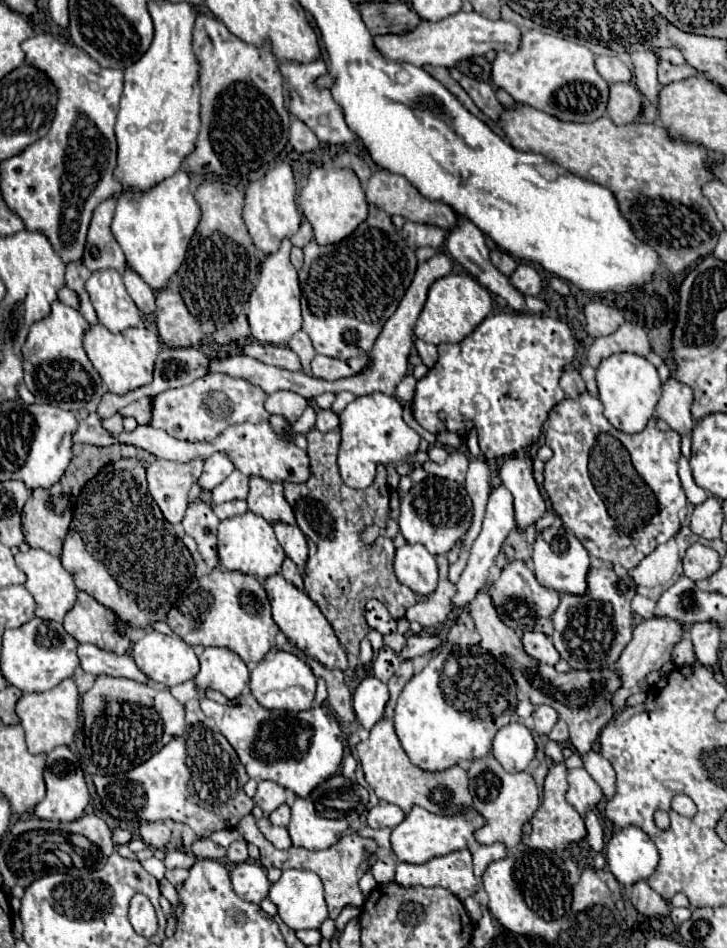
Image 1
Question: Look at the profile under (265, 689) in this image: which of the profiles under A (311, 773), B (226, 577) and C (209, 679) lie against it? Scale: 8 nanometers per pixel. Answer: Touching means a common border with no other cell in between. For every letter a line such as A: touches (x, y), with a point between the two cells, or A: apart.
A: touches (274, 709)
B: touches (265, 656)
C: touches (248, 679)

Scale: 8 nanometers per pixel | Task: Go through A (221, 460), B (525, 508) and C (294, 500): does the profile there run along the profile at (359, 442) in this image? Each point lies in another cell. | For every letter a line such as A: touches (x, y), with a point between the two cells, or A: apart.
A: apart
B: apart
C: touches (339, 472)

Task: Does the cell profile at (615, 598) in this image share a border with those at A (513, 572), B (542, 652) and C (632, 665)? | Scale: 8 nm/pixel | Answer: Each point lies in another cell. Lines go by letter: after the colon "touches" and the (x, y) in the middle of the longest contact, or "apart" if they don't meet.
A: touches (553, 614)
B: touches (554, 647)
C: touches (625, 646)

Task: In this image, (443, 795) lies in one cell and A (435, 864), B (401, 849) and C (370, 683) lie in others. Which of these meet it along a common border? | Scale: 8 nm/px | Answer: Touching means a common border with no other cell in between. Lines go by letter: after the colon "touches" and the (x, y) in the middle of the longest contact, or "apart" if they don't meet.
A: apart
B: touches (434, 813)
C: touches (384, 707)

